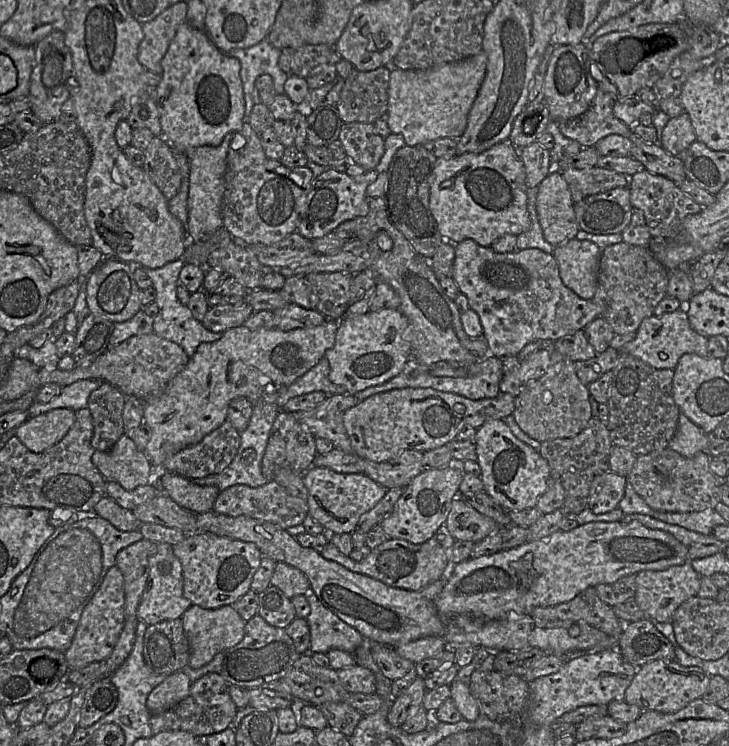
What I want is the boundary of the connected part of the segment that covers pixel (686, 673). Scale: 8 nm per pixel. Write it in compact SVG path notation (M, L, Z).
M677 659L654 660L637 669L635 677L625 691L624 701L638 706L642 712L674 713L701 698L709 686L710 679L710 675L700 667L684 667Z

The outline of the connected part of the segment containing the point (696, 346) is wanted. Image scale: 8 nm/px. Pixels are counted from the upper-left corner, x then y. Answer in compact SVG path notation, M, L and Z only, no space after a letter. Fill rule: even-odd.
M684 306L671 313L645 318L641 322L635 338L618 351L630 354L656 369L674 369L681 356L686 353L694 353L705 357L708 340L709 337L699 334L691 327Z

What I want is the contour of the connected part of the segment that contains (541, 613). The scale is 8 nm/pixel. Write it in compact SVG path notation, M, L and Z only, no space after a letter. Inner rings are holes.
M590 587L569 602L553 607L537 607L530 615L542 628L569 628L573 623L584 621L616 639L616 648L624 629L613 608L604 603L595 587Z

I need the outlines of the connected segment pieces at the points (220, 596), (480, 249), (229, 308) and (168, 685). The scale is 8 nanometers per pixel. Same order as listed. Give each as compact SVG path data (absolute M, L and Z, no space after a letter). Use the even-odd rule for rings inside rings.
M205 531L186 535L182 542L173 546L173 552L182 567L183 596L193 605L208 610L231 605L244 596L250 590L262 559L261 552L253 543Z
M465 239L455 244L455 259L453 263L451 277L457 284L460 293L467 297L469 307L474 310L480 319L483 327L483 337L487 340L491 355L498 358L516 356L529 343L533 341L555 341L567 335L572 335L578 330L583 330L594 319L603 317L605 312L604 304L597 304L592 299L584 300L576 295L571 289L566 287L560 277L558 263L553 254L545 253L537 248L529 248L509 253L497 253L491 247L484 247L477 244L472 239Z
M244 300L225 304L209 307L201 321L208 330L224 333L228 329L242 326L254 312Z
M182 671L169 675L148 695L146 706L150 715L163 713L185 699L191 684L190 678Z

